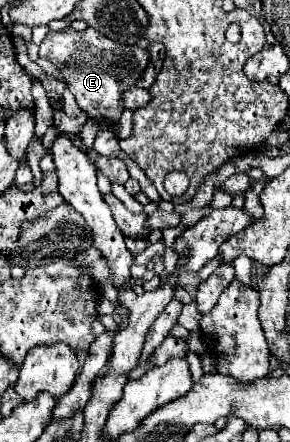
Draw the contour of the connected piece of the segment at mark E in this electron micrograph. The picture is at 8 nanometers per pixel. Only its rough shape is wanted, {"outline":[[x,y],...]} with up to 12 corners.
{"outline":[[95,28],[47,34],[39,56],[79,108],[119,120],[149,52]]}

